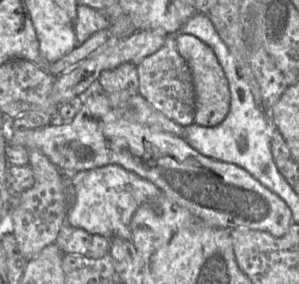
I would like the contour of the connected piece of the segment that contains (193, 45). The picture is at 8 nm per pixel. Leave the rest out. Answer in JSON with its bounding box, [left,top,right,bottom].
[177,34,230,127]

